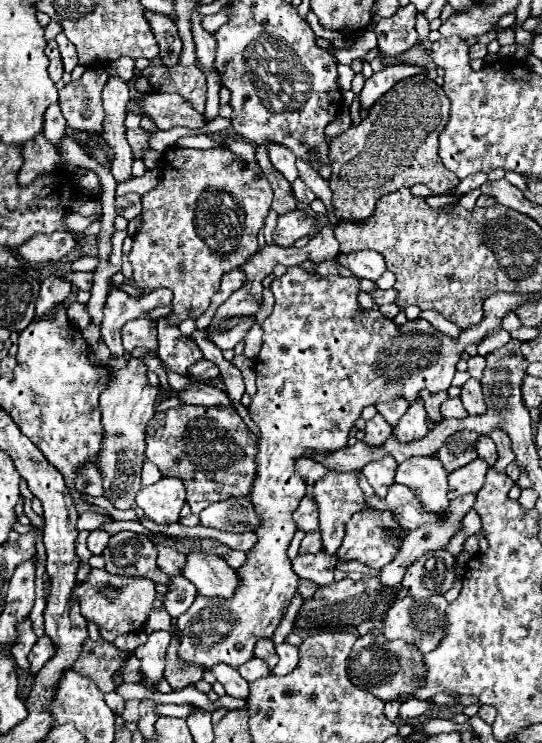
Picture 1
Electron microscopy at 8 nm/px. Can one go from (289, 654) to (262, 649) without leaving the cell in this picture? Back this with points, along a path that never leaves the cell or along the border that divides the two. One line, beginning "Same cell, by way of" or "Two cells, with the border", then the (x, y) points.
Two cells, with the border (272, 670), (277, 666), (277, 663), (279, 662), (279, 656), (276, 654), (276, 646)

